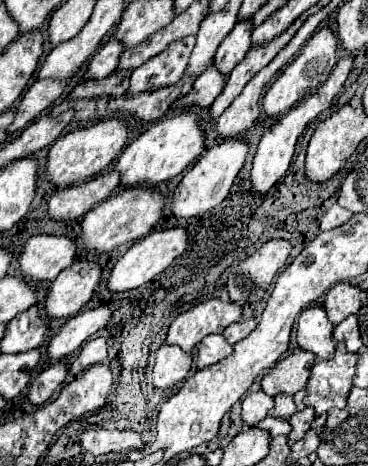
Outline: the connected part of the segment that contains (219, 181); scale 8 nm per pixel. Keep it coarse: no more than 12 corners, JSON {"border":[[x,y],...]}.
{"border":[[244,138],[210,148],[174,190],[172,216],[228,196],[248,156]]}

